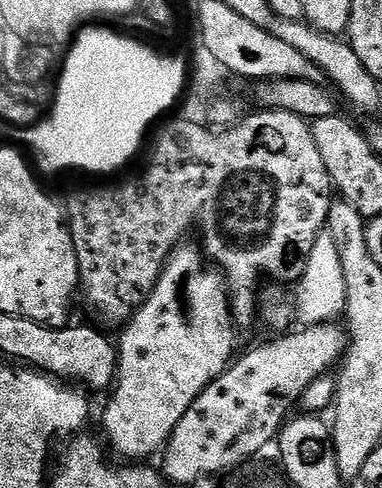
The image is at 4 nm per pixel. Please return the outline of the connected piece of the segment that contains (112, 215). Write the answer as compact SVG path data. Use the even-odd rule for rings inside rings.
M261 109L260 114L252 114L241 117L238 124L227 128L209 128L207 125L199 126L196 122L172 122L156 138L152 146L152 155L144 166L144 171L137 178L128 178L125 182L112 182L109 186L88 186L85 190L76 190L66 202L66 221L68 231L74 240L74 252L78 256L78 268L80 269L80 284L82 298L88 301L92 314L97 318L95 321L101 327L116 326L120 328L127 323L128 319L136 313L136 310L150 296L153 288L158 284L160 273L168 263L168 257L173 250L185 241L184 238L195 228L200 233L198 239L207 261L215 264L220 273L224 275L224 281L228 283L230 297L232 299L232 316L236 320L237 327L244 328L258 318L258 291L261 289L260 278L267 274L273 274L281 283L299 283L304 275L306 264L310 260L310 252L314 252L314 244L320 234L325 233L328 224L328 213L334 201L334 187L330 176L326 172L326 164L322 164L322 155L318 152L318 144L314 144L311 125L305 119L285 110Z

